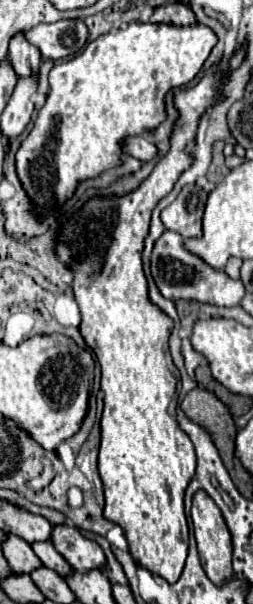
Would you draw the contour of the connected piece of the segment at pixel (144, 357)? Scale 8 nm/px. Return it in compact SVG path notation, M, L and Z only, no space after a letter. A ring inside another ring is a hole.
M212 67L204 79L192 89L182 89L176 93L174 103L180 113L172 137L168 155L156 165L152 175L130 195L110 197L110 199L92 199L88 201L62 229L58 241L58 259L66 263L74 271L74 299L82 313L80 333L88 347L92 347L100 369L102 381L100 387L104 391L104 413L100 421L100 453L98 453L98 469L100 479L104 483L104 517L124 529L128 551L136 565L148 569L152 575L166 579L168 583L176 583L184 571L184 563L188 557L188 521L184 513L184 493L188 483L196 473L196 455L192 441L184 431L180 431L176 423L176 403L178 403L178 387L180 387L180 371L172 363L168 351L168 337L172 331L172 319L162 313L156 305L148 301L146 277L142 271L142 247L144 237L148 235L150 215L156 203L166 197L176 179L184 169L190 167L192 159L186 153L186 147L192 145L200 117L204 111L216 101L216 81L218 75L224 75L224 67Z

